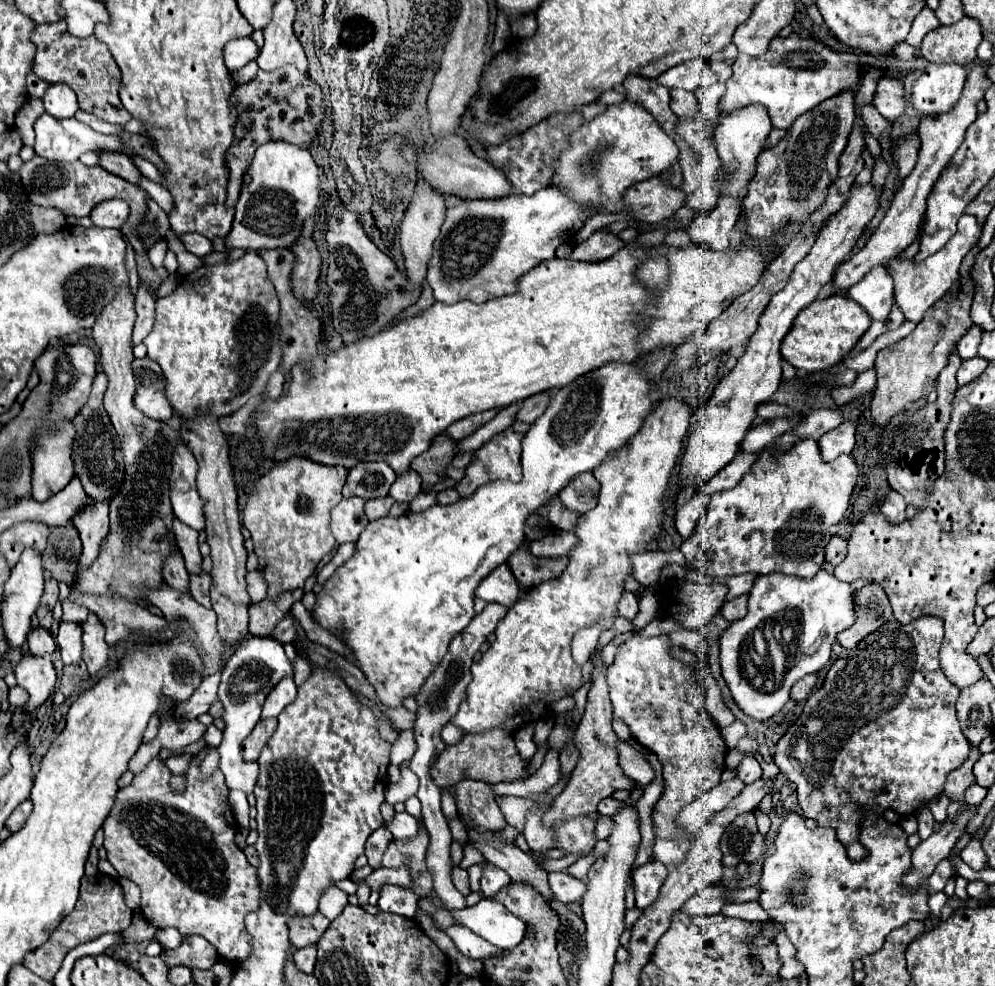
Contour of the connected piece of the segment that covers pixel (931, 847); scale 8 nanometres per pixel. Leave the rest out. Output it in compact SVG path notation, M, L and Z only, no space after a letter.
M967 804L963 810L957 812L955 820L947 818L939 830L935 830L927 840L923 840L915 850L913 850L913 872L903 878L903 884L909 888L915 888L919 880L925 880L927 876L933 874L935 866L949 856L953 846L961 840L963 834L967 834L969 822L975 818L979 806Z

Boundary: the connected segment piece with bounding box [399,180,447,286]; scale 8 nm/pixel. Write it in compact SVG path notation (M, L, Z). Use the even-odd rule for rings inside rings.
M421 180L421 184L417 184L417 188L411 196L411 202L409 202L405 216L401 220L401 226L399 226L401 248L403 248L403 256L405 256L405 266L407 266L407 278L411 282L415 282L415 286L421 286L421 280L427 274L433 240L439 236L439 228L445 222L445 212L447 212L447 202L445 202L443 192L433 188L429 182Z

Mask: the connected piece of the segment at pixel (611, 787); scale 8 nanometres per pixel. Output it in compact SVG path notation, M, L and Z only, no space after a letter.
M599 654L595 656L595 670L591 674L593 686L587 696L587 708L583 718L577 724L575 732L575 746L579 748L579 764L571 772L571 780L567 788L557 796L551 812L547 812L547 824L553 824L555 820L563 820L563 816L579 816L583 812L597 812L597 804L601 798L611 796L615 790L631 790L635 788L633 780L629 780L619 764L619 752L617 752L617 734L611 728L613 714L611 714L611 702L607 696L607 682L605 682L605 668L599 666Z

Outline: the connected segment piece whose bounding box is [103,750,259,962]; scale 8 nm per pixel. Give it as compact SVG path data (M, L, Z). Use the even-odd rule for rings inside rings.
M201 750L193 756L187 772L187 790L183 794L169 790L171 772L159 758L153 758L147 768L133 778L127 788L121 788L115 806L103 822L105 850L109 862L119 876L125 876L141 886L141 912L149 924L173 924L183 936L199 934L207 938L229 962L241 962L249 956L251 946L245 934L243 918L255 904L259 904L259 878L255 868L247 862L245 854L235 844L235 814L229 806L229 788L221 772L213 778L201 780L199 762L205 756Z

